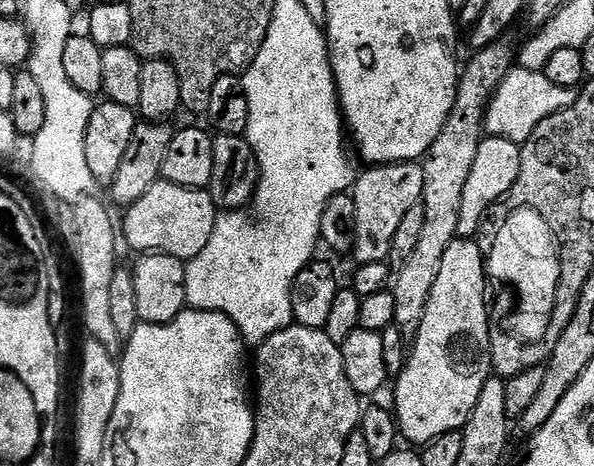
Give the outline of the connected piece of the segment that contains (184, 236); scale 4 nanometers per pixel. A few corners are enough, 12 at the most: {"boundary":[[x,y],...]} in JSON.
{"boundary":[[160,180],[126,207],[135,252],[190,260],[213,236],[206,189]]}

